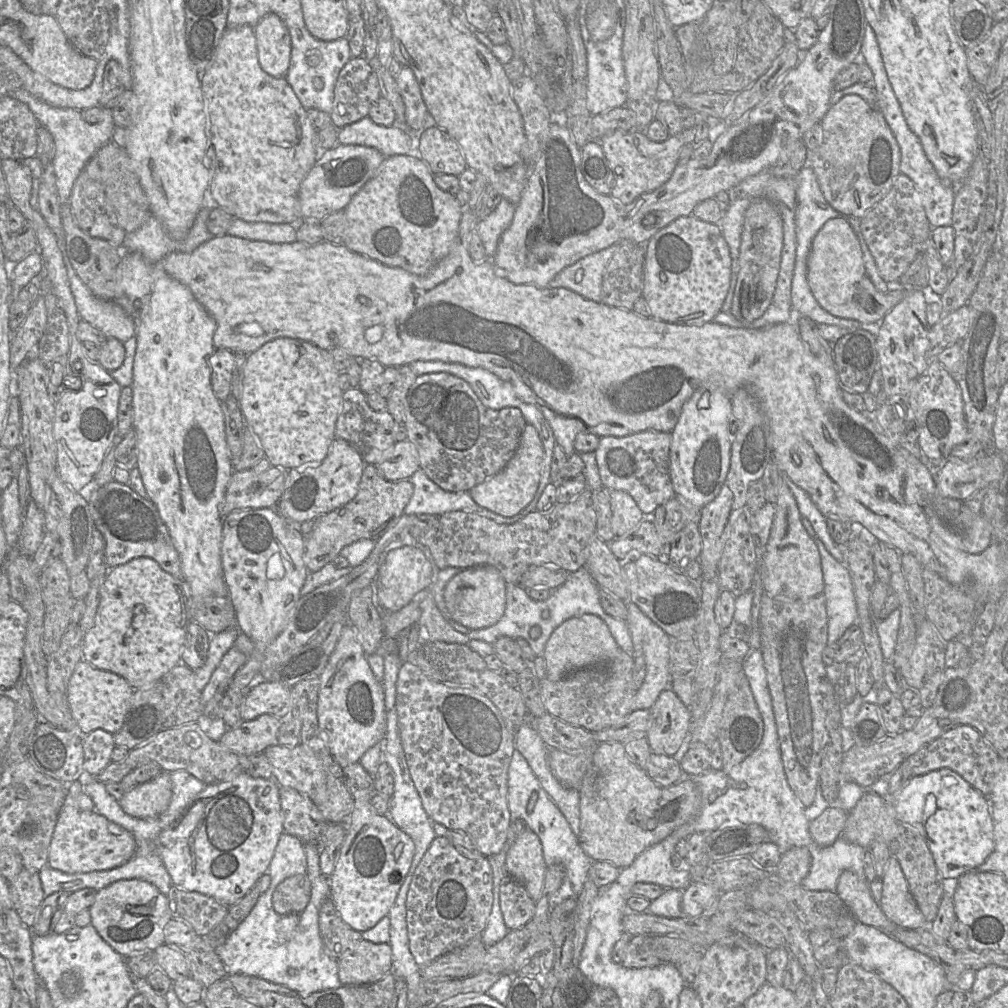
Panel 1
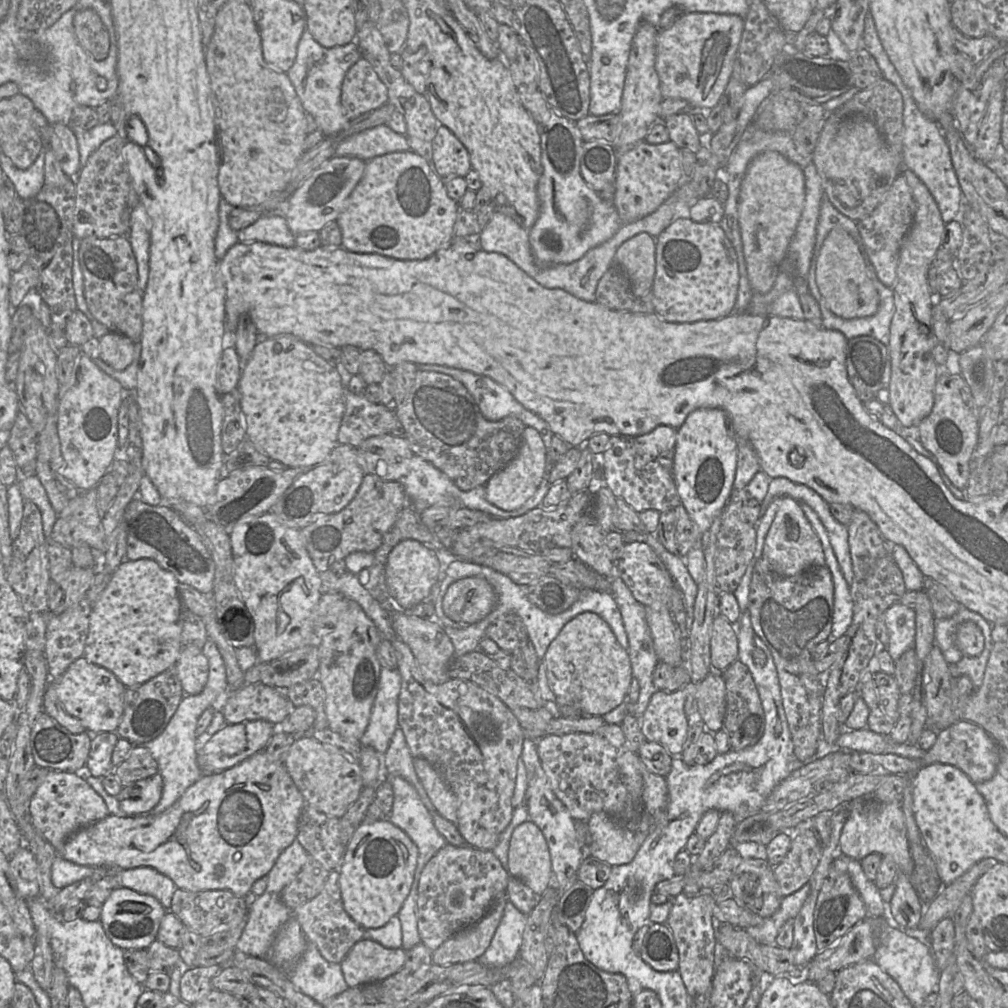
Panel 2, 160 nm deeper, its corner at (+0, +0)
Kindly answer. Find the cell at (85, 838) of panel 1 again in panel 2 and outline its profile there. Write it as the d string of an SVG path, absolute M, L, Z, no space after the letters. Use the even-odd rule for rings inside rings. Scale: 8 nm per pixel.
M260 751L220 773L203 774L198 781L186 789L172 806L159 814L140 814L123 817L109 814L104 819L77 830L67 839L61 853L58 855L68 861L84 866L122 869L150 866L170 877L176 887L183 890L230 890L238 897L247 897L251 894L254 882L262 876L268 875L281 852L296 839L298 821L305 804L307 803L304 797L296 787L284 764L269 760L265 752Z

